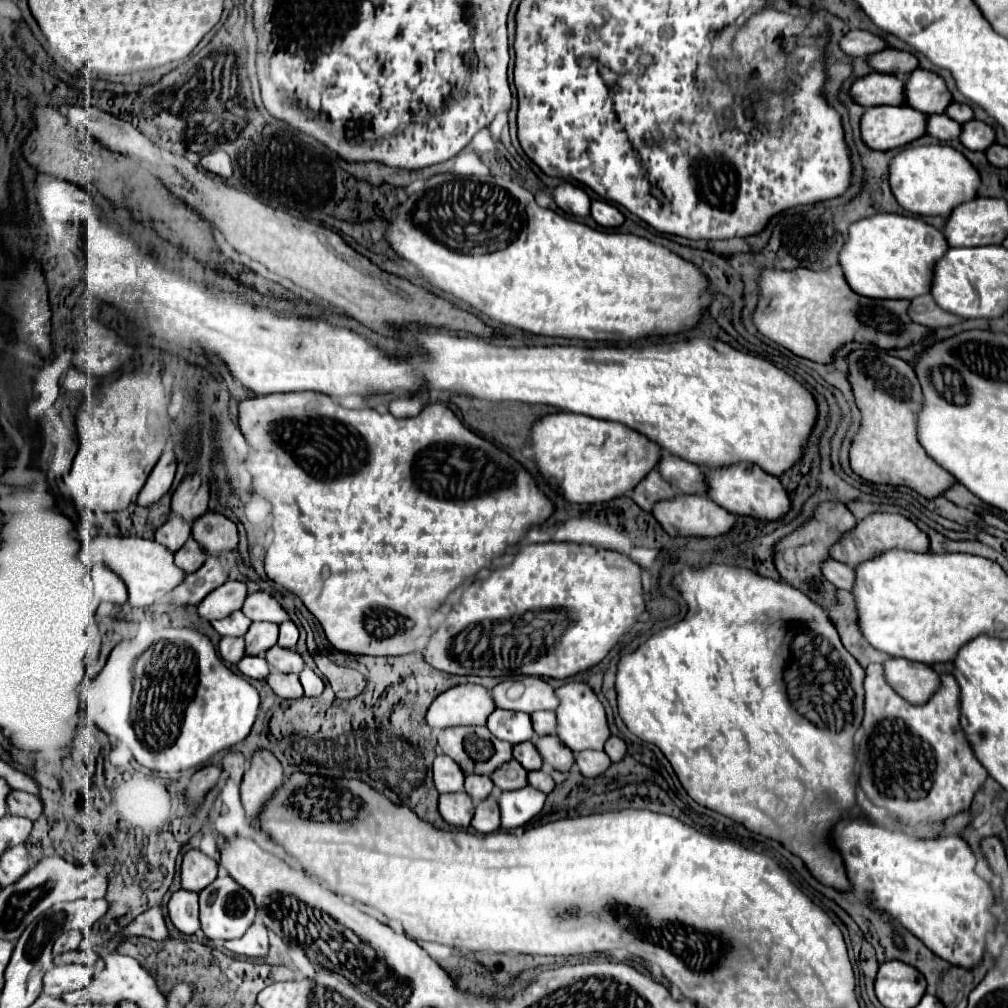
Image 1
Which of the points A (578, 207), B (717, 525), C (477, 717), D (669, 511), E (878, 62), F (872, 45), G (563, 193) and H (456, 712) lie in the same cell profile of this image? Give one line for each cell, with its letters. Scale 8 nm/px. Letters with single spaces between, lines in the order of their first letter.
A G
B D
C H
E
F

